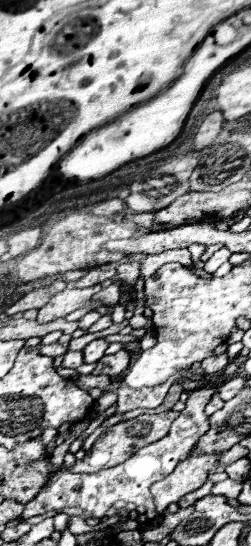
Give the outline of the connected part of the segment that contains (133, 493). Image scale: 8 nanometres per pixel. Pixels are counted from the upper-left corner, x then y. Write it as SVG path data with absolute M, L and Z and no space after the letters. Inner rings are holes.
M208 384L192 390L188 400L186 400L186 408L180 412L176 424L172 424L172 432L168 436L164 436L162 440L140 448L140 452L132 454L120 466L106 468L106 470L100 470L100 472L94 472L94 474L74 474L66 468L58 470L56 474L52 474L50 482L40 490L40 494L25 505L21 516L28 519L34 516L42 516L42 514L62 512L64 508L78 506L86 512L86 516L104 518L108 508L116 500L124 500L124 502L134 504L134 506L146 506L146 516L150 520L156 518L158 512L154 508L154 498L150 494L150 486L154 482L162 480L166 474L170 474L176 468L176 464L192 452L192 448L200 440L200 436L204 436L208 432L210 422L208 422L208 416L204 412L204 408L212 400L214 394L216 394L216 388L212 388Z

